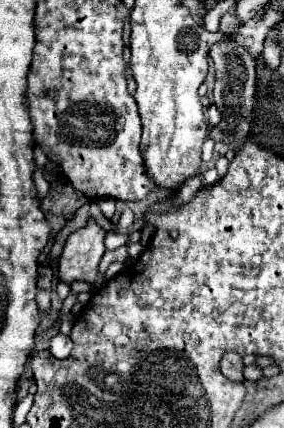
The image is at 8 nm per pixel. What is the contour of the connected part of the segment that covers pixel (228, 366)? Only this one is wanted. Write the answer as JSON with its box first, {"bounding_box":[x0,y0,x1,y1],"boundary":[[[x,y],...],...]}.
{"bounding_box":[221,353,243,381],"boundary":[[[225,353],[221,359],[221,373],[231,381],[243,381],[243,359],[237,353]]]}

